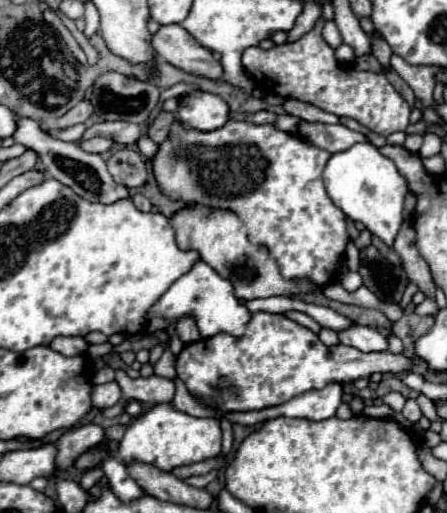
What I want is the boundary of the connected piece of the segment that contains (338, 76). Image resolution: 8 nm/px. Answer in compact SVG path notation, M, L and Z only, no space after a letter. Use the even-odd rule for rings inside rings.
M320 19L310 33L306 33L302 39L298 39L298 43L276 45L268 51L264 51L260 47L248 47L242 53L242 65L246 67L252 81L258 87L264 87L266 93L278 93L286 99L300 99L300 101L312 103L328 113L334 113L338 117L352 117L360 125L364 125L366 129L370 129L378 135L384 135L384 137L388 137L390 133L396 133L396 131L406 131L406 127L410 123L410 107L396 93L396 89L386 79L386 75L384 73L370 73L370 71L360 73L360 71L354 71L352 67L340 65L334 57L334 49L322 39L322 27L324 27L324 21Z

